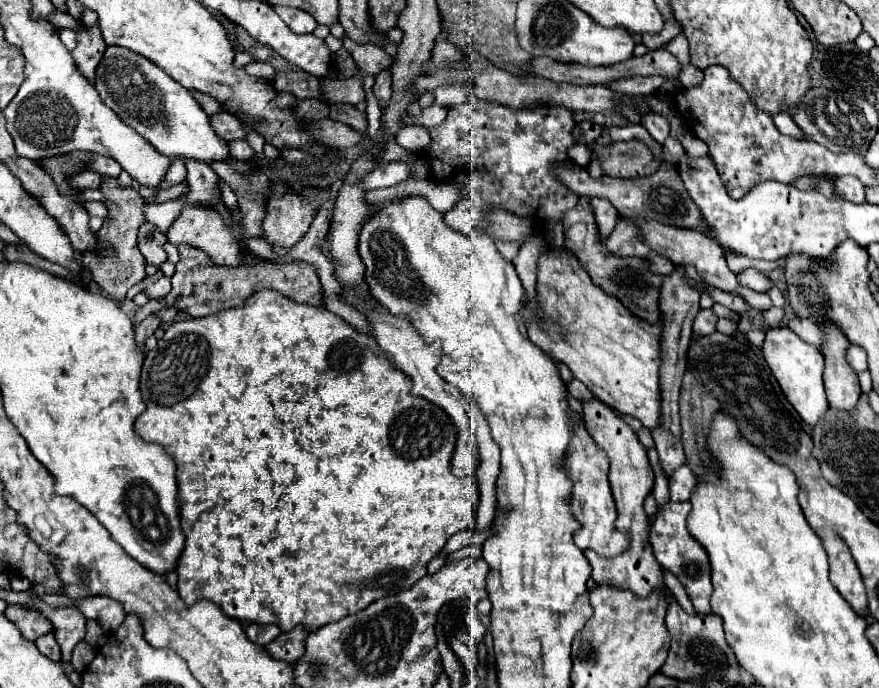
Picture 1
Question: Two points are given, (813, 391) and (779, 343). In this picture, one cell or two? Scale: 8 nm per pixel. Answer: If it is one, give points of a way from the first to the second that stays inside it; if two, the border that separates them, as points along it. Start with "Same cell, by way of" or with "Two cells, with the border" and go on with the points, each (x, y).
Same cell, by way of (796, 370)

